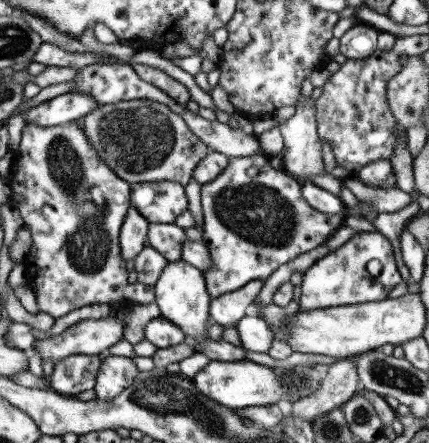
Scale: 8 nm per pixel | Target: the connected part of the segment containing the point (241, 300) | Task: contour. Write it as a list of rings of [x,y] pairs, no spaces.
[[[254,279],[242,287],[224,293],[209,303],[209,319],[223,326],[234,325],[241,317],[249,313],[250,303],[262,287],[264,279]]]

